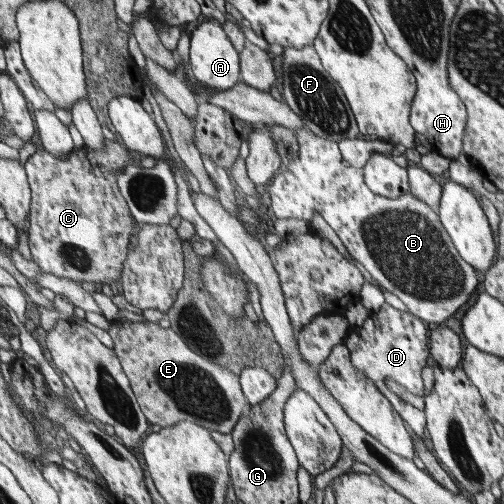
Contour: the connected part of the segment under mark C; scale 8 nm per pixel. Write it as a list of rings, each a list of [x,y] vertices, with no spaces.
[[[106,140],[105,144],[106,149],[103,150],[84,145],[75,147],[66,157],[58,157],[43,148],[35,151],[24,164],[33,191],[28,242],[34,262],[44,272],[80,281],[87,286],[121,282],[131,236],[137,236],[142,229],[130,211],[118,181],[118,170],[133,164],[131,150],[123,142],[119,144],[114,140]]]

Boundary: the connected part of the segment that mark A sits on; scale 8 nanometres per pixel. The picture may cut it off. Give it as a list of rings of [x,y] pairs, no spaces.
[[[215,18],[203,21],[190,34],[190,68],[195,80],[212,91],[229,90],[241,82],[241,57],[224,24]]]

